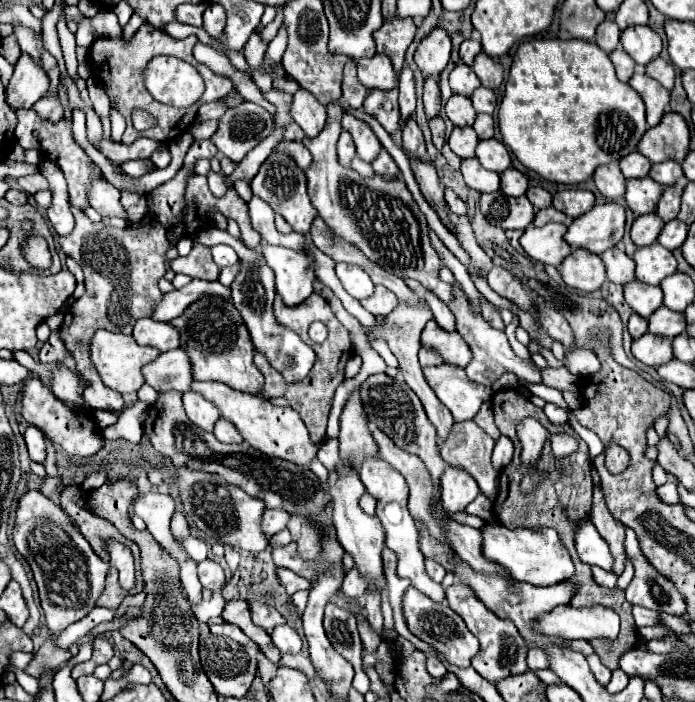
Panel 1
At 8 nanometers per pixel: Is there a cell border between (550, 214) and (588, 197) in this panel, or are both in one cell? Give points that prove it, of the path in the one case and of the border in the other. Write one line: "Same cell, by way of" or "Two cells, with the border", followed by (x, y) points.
Two cells, with the border (552, 205), (554, 206), (554, 208), (556, 208), (556, 210), (559, 210), (560, 212), (566, 214), (568, 220)

